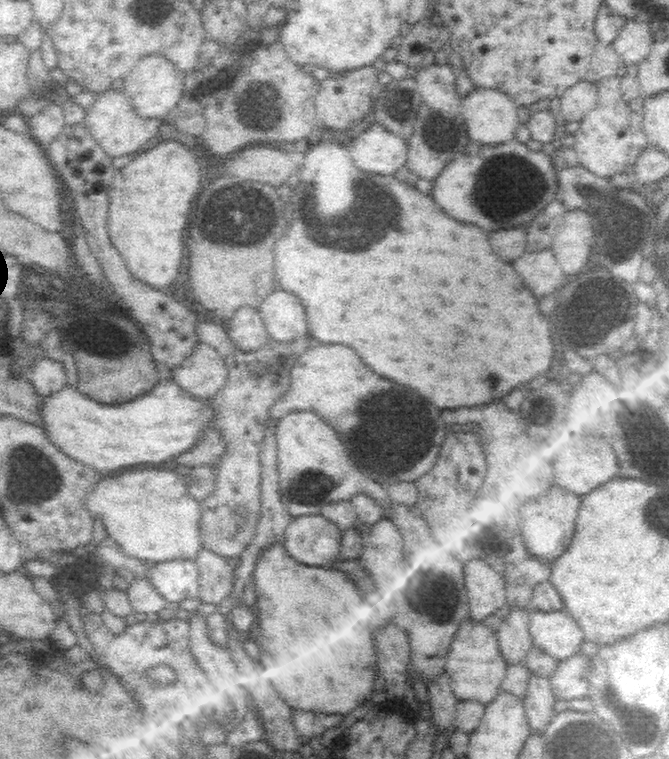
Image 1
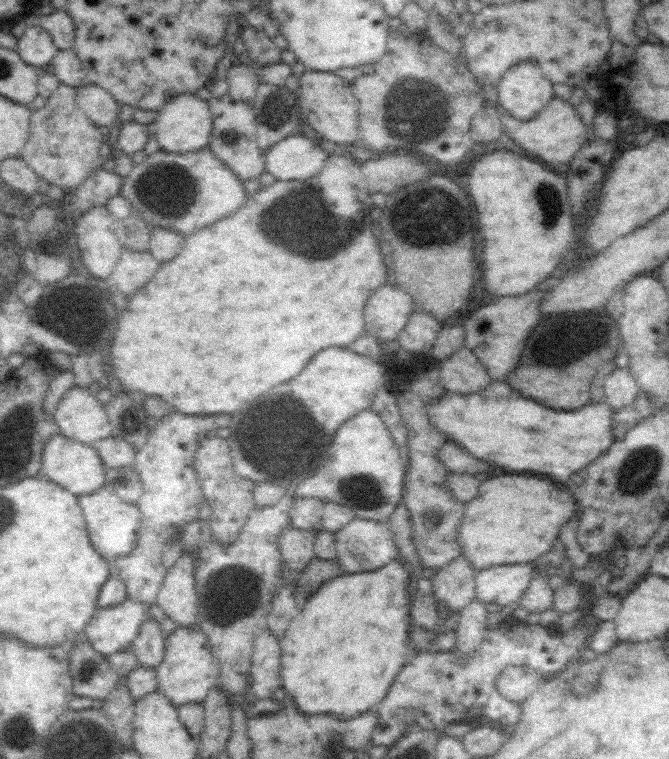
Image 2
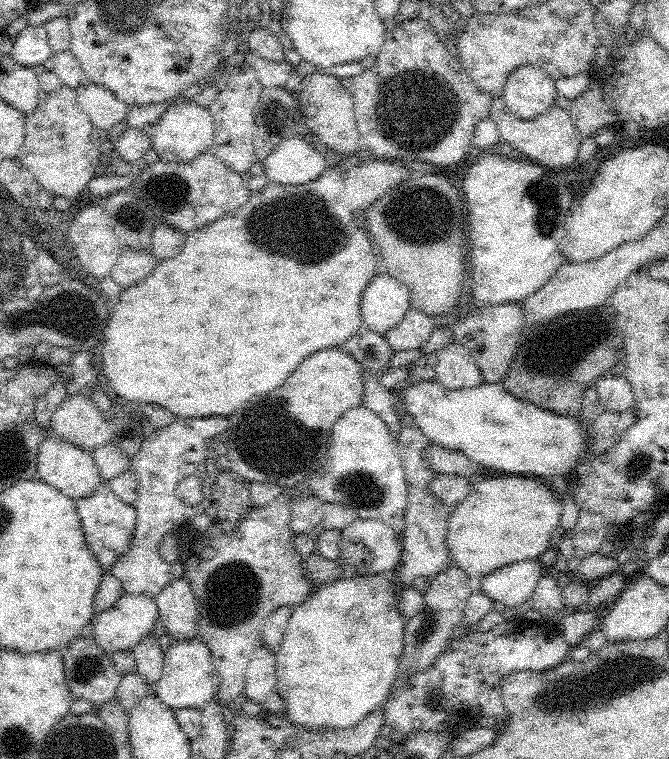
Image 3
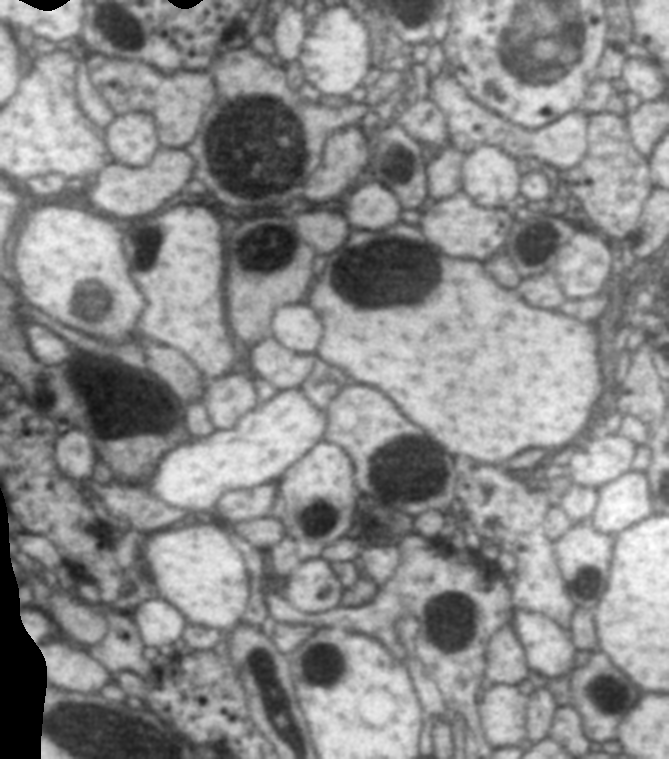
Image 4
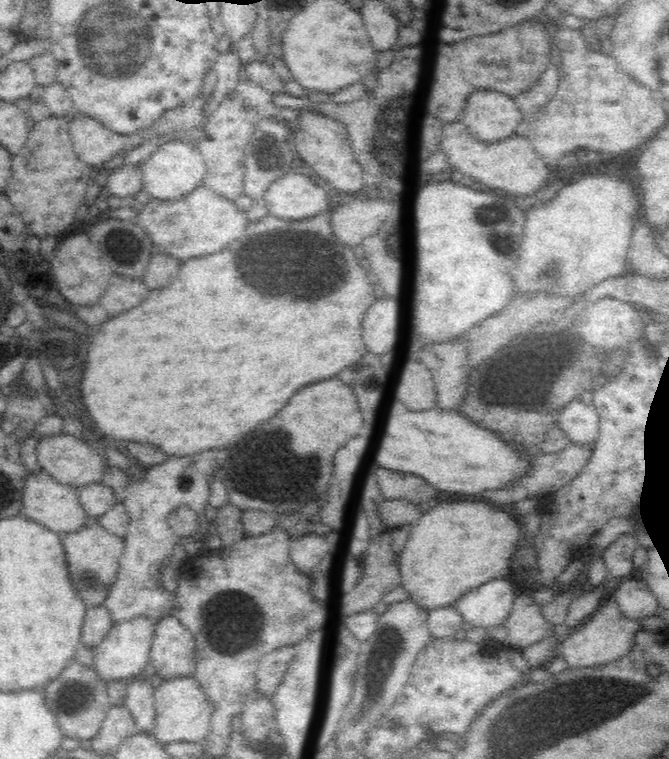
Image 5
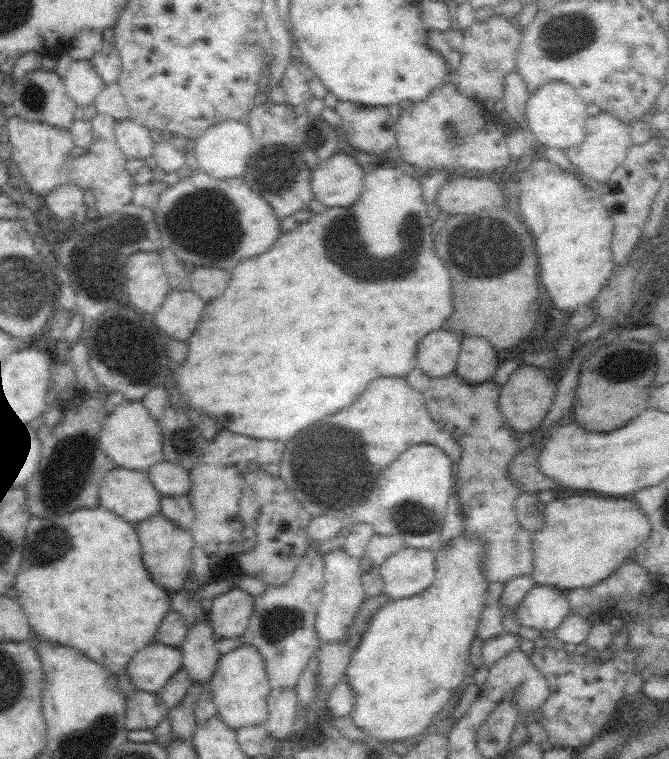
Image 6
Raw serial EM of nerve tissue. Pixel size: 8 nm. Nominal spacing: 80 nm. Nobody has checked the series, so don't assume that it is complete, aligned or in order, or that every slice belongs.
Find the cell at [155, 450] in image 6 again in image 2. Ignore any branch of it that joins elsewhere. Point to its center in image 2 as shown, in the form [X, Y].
[80, 417]

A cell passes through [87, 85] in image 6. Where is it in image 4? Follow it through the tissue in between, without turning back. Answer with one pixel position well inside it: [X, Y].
[646, 80]

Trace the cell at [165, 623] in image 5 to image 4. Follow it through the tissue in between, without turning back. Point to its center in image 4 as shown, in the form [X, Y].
[505, 666]

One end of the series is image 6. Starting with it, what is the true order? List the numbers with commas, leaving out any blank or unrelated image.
6, 1, 2, 3, 5, 4

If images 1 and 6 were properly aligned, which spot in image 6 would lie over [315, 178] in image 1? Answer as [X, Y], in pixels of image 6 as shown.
[400, 210]

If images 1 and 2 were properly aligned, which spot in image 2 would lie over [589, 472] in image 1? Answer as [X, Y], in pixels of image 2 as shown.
[74, 469]

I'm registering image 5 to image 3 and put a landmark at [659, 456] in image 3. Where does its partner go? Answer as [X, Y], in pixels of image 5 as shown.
[632, 478]

